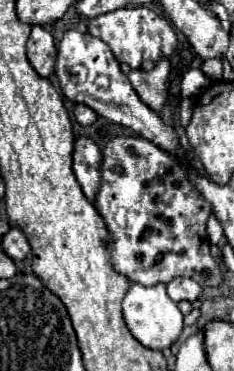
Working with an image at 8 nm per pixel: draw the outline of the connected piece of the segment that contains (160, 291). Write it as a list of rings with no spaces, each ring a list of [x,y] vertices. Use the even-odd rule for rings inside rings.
[[[134,283],[122,301],[122,313],[124,313],[124,321],[130,329],[130,333],[134,335],[134,339],[138,339],[144,347],[156,349],[156,351],[170,347],[180,337],[182,327],[184,327],[182,313],[178,309],[178,305],[168,297],[164,283],[156,283],[152,287]]]

